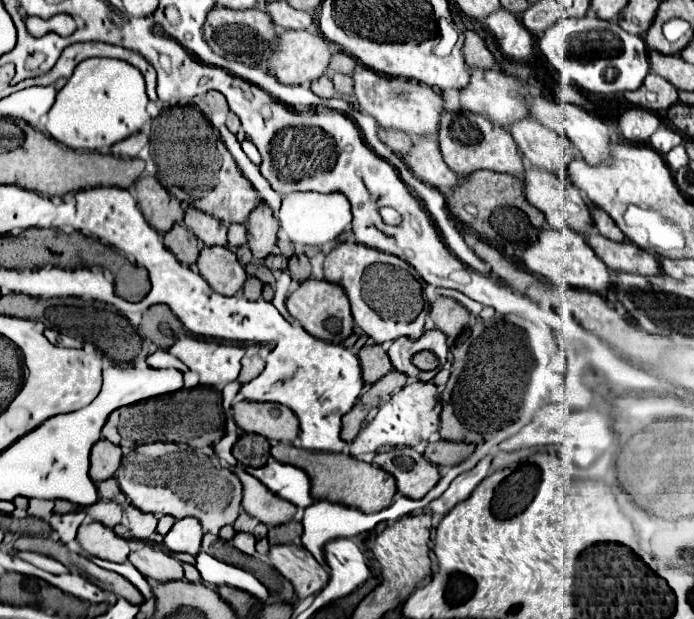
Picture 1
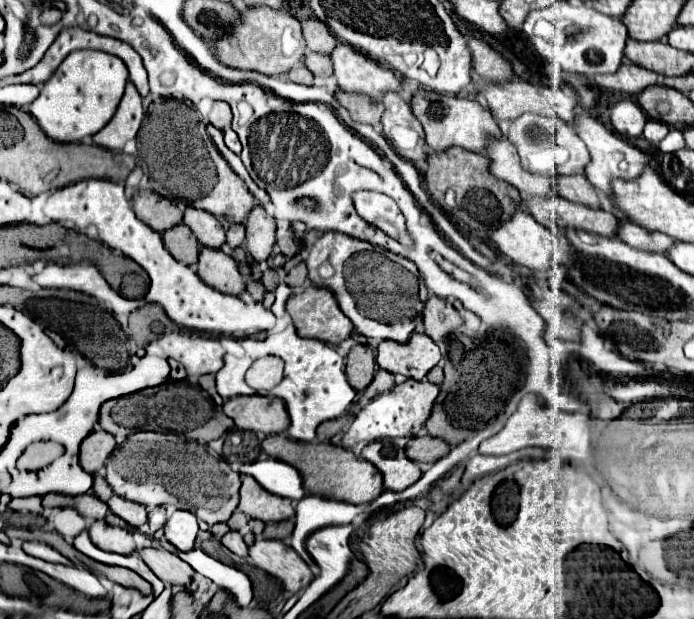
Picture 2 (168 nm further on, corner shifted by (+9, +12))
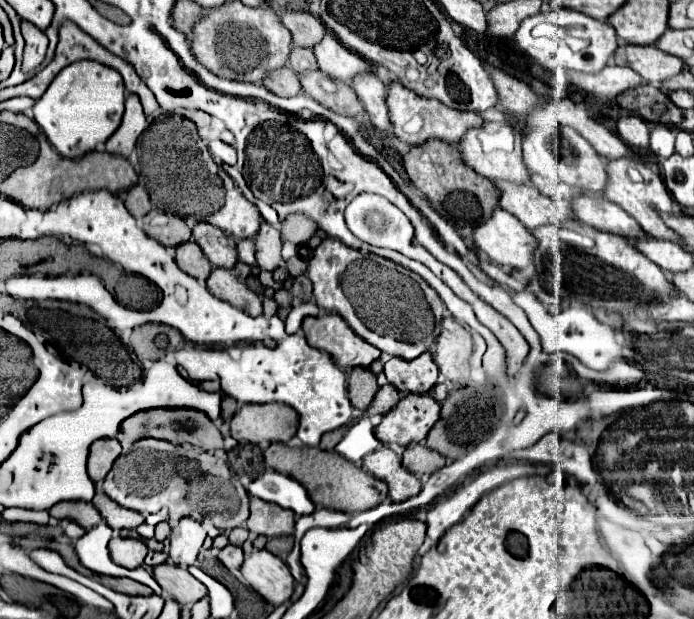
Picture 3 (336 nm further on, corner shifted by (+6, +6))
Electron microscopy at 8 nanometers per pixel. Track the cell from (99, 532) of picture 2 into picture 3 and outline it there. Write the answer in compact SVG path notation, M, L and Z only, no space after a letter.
M113 538L109 542L109 554L113 562L125 568L137 568L143 566L143 558L147 556L147 546L143 540L133 538Z

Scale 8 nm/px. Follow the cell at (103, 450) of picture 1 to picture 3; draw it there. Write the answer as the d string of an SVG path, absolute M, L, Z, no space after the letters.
M115 438L93 442L89 448L89 460L87 460L89 478L93 482L101 482L107 476L107 472L111 470L119 454L121 454L121 444Z

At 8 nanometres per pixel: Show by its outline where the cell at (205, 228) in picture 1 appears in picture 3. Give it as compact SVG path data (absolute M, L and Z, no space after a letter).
M197 222L193 238L209 258L213 268L233 268L237 262L237 244L221 228L205 222Z

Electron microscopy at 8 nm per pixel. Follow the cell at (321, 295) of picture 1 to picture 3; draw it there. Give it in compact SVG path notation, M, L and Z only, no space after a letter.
M339 314L307 316L301 328L307 342L313 348L329 352L337 366L369 366L381 356L381 352L361 340Z

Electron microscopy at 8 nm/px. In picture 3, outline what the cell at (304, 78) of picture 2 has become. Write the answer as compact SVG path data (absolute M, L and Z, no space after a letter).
M281 68L275 70L273 74L269 74L269 78L265 78L265 88L269 88L271 92L275 92L277 96L297 96L301 92L301 82L299 82L299 74L293 72L291 68Z

